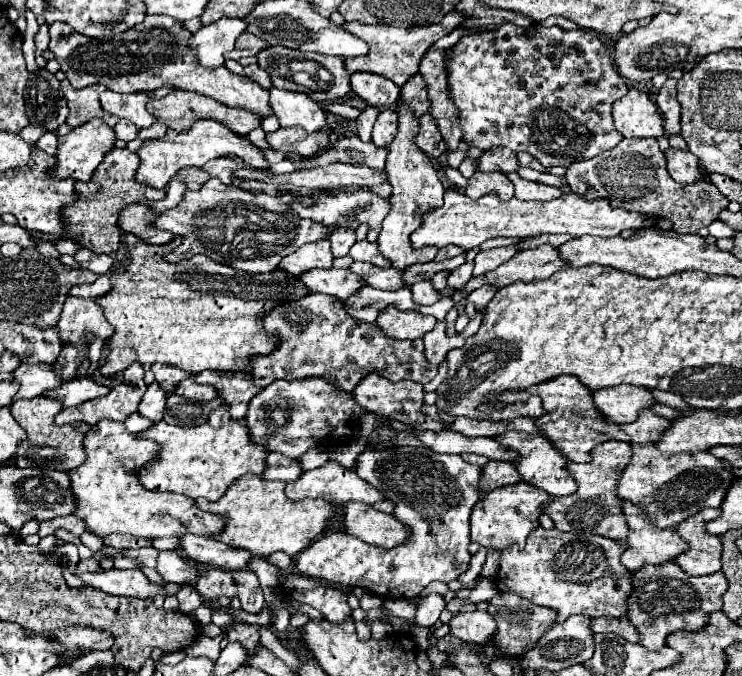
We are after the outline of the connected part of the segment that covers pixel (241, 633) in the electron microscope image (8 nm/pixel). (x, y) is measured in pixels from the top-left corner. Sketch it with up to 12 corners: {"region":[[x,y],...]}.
{"region":[[233,622],[227,628],[229,642],[239,642],[253,658],[259,628]]}

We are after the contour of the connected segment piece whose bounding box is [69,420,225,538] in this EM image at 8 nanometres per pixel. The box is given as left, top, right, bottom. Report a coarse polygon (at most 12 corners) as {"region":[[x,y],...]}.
{"region":[[119,422],[85,434],[69,470],[73,516],[91,534],[221,532],[223,516],[145,490],[127,468],[155,444]]}

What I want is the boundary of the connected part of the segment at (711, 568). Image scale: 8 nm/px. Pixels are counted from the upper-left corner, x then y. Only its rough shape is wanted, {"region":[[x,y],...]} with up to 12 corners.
{"region":[[705,508],[673,528],[687,550],[673,562],[691,576],[721,570],[721,540],[703,524],[719,516]]}

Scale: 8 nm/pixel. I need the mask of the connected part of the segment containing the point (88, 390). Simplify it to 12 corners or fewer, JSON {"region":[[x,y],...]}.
{"region":[[73,378],[43,396],[77,406],[109,392],[93,378]]}

